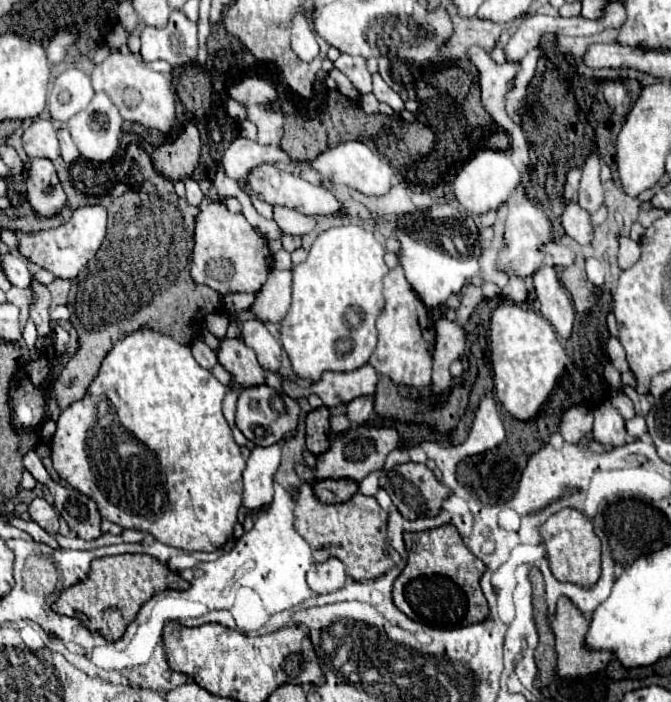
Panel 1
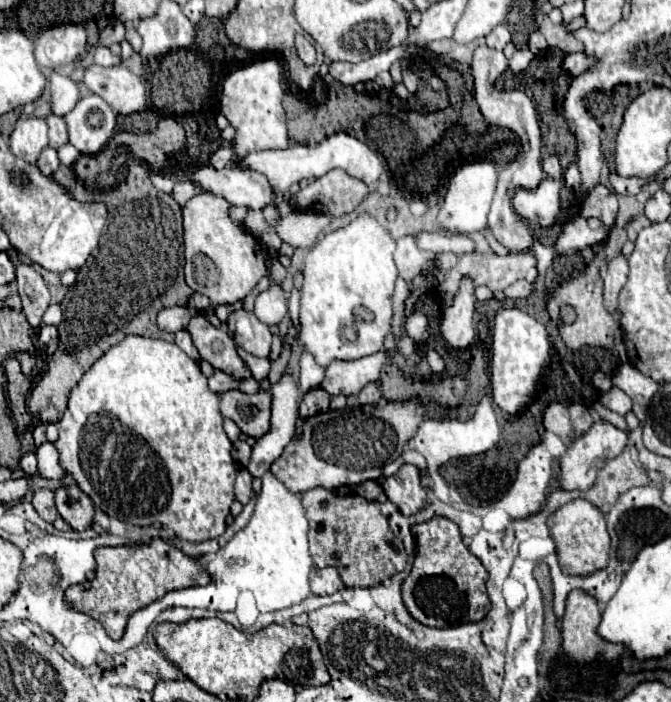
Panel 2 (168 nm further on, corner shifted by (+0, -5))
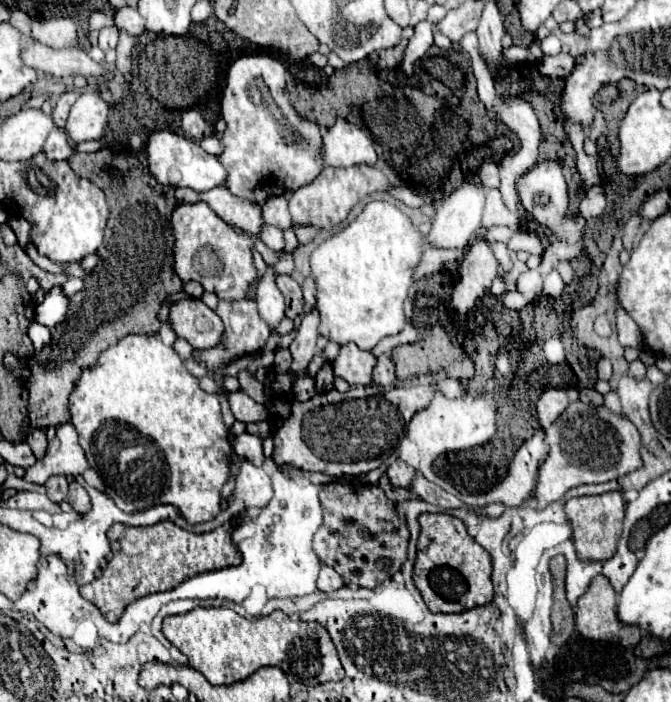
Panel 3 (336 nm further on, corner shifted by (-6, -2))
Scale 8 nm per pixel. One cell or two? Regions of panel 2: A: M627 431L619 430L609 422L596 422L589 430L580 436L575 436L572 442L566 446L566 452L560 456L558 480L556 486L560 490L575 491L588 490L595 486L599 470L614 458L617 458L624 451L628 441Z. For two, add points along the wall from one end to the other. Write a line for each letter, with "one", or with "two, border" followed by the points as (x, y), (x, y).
A: one

